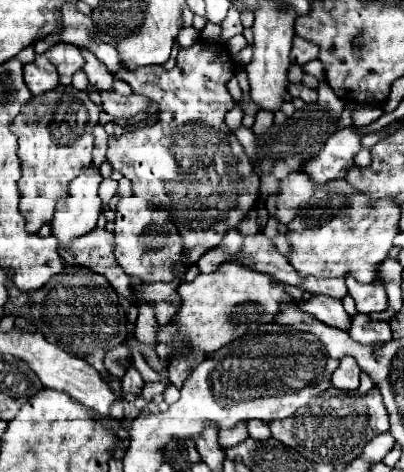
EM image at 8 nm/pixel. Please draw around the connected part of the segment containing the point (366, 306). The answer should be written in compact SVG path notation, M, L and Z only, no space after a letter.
M350 275L346 277L346 285L348 285L348 293L356 301L356 307L360 313L372 313L372 311L384 311L386 309L388 297L386 297L382 285L378 285L378 283L362 285Z

